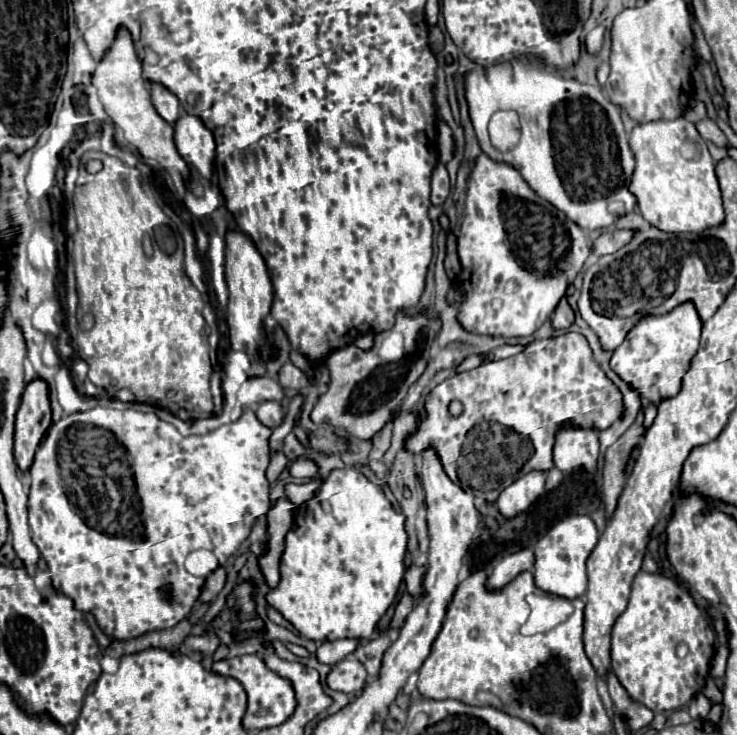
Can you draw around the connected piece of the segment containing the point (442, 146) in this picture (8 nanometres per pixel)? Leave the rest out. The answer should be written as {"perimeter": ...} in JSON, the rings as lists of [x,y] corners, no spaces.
{"perimeter":[[[439,116],[439,156],[441,162],[447,164],[453,156],[453,138],[451,138],[451,128],[443,122],[443,118]]]}

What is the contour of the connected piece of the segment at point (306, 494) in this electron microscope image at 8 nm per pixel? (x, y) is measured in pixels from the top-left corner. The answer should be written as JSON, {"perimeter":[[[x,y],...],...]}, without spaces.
{"perimeter":[[[309,480],[309,482],[303,482],[303,484],[287,484],[285,486],[285,496],[295,506],[301,506],[303,502],[311,500],[311,496],[315,496],[315,492],[319,490],[321,484],[323,484],[321,480]]]}

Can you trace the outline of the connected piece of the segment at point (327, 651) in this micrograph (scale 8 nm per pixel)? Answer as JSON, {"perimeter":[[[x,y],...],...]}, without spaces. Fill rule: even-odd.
{"perimeter":[[[333,640],[333,642],[323,642],[317,646],[317,660],[321,664],[337,664],[339,660],[343,660],[345,656],[349,656],[355,648],[357,648],[357,640]]]}

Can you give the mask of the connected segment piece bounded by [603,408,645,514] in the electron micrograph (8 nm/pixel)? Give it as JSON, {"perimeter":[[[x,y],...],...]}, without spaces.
{"perimeter":[[[641,408],[635,422],[631,424],[631,428],[615,444],[611,444],[605,452],[603,502],[605,502],[605,510],[609,514],[613,514],[615,506],[617,506],[617,498],[625,486],[625,478],[627,478],[625,468],[631,458],[631,452],[641,444],[643,436],[645,436],[645,428],[643,428],[643,408]]]}

